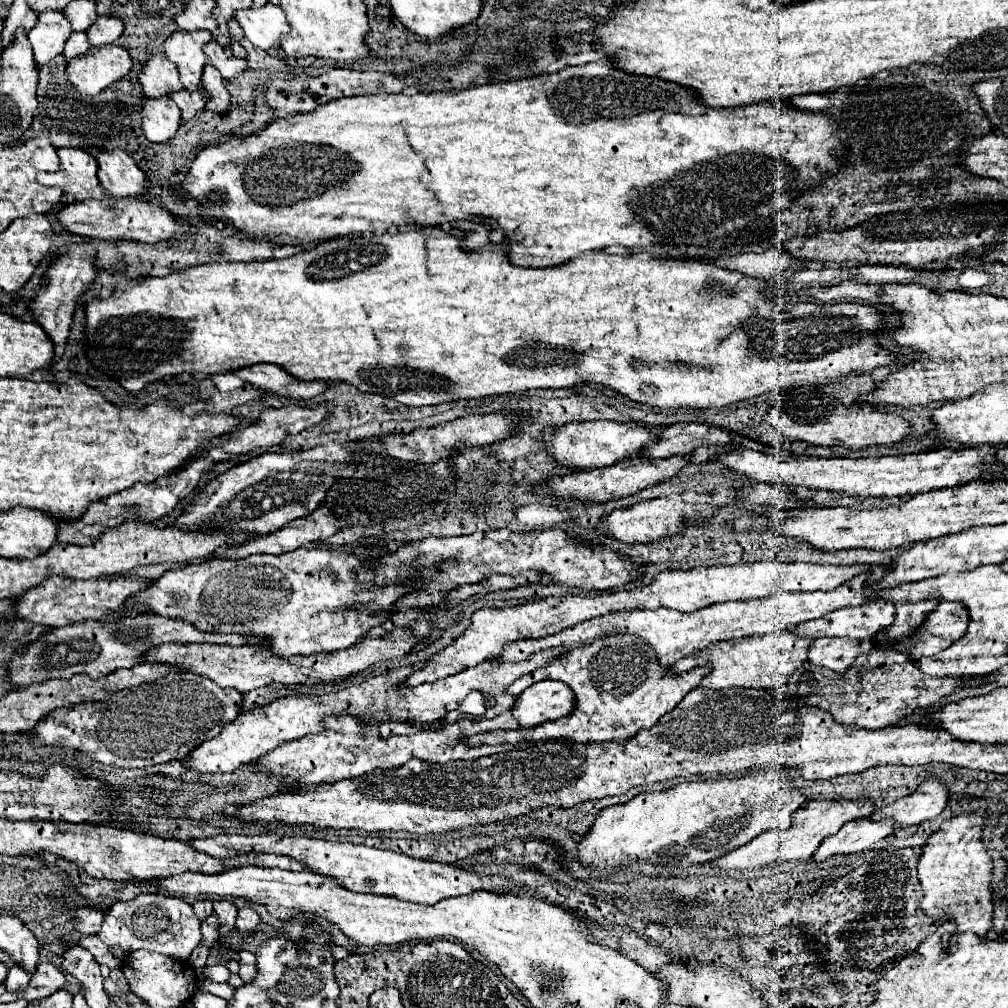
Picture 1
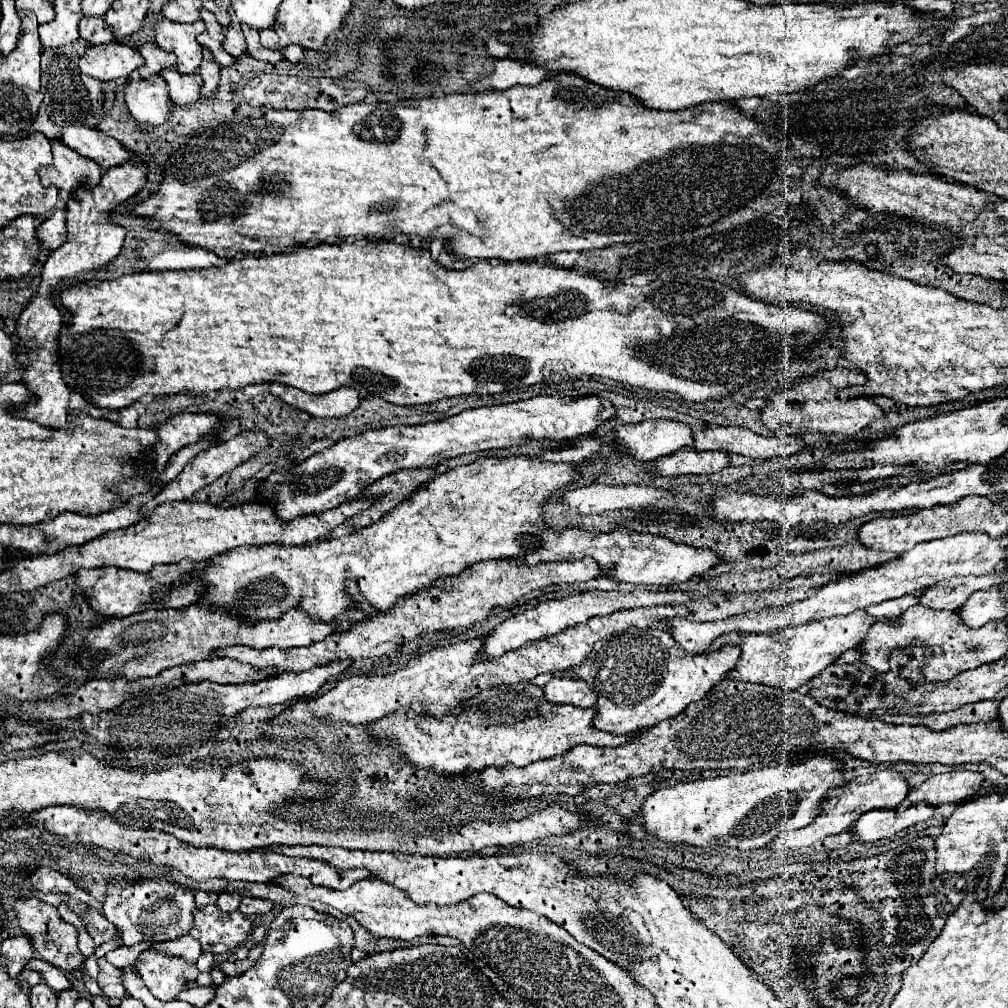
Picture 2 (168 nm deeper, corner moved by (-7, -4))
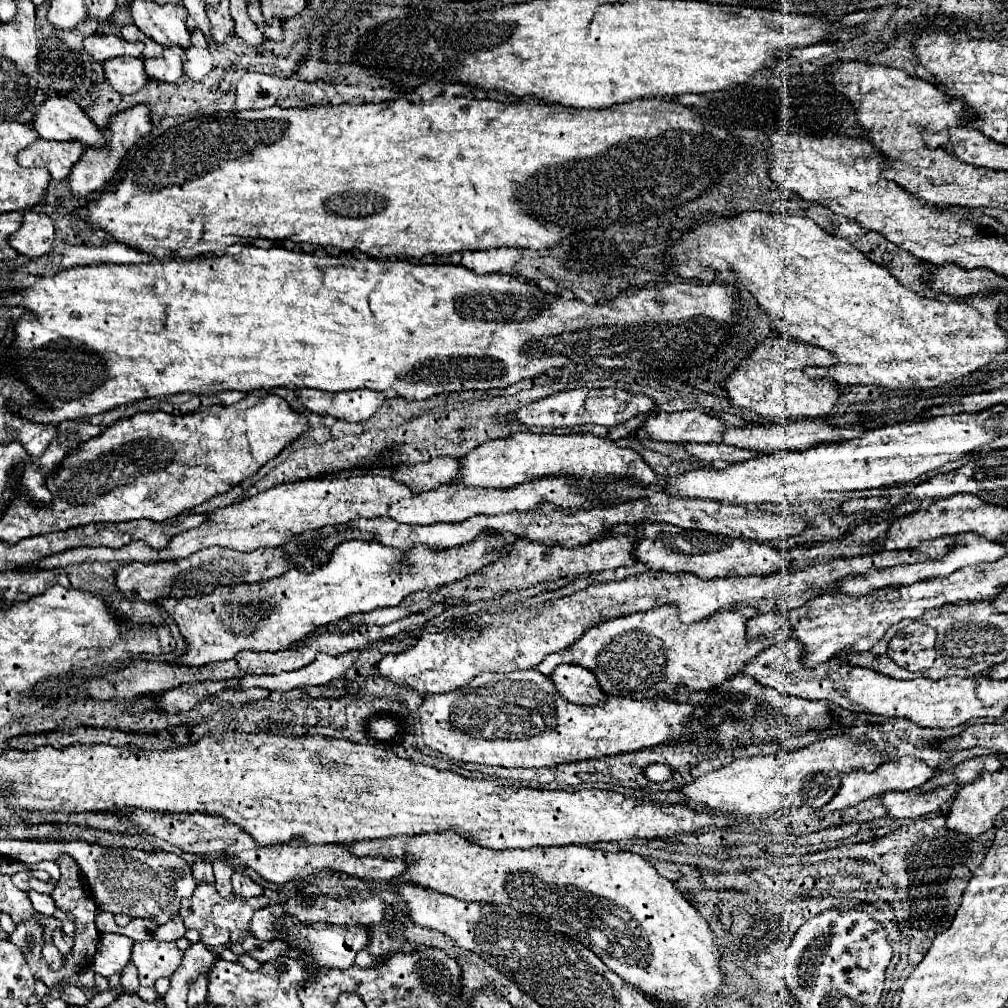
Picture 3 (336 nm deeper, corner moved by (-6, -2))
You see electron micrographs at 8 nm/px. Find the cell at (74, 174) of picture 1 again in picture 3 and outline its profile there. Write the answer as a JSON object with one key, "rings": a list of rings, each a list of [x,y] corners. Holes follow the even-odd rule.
{"rings":[[[37,139],[31,147],[23,149],[17,161],[23,167],[45,167],[55,181],[69,177],[71,167],[79,161],[85,147],[81,143],[55,143],[47,139]]]}

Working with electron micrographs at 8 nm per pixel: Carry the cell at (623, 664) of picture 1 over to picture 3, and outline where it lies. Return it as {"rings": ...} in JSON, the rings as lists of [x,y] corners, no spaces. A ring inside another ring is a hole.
{"rings":[[[655,607],[639,615],[613,619],[613,623],[603,623],[603,627],[595,627],[595,631],[587,631],[575,647],[547,655],[537,669],[543,675],[551,675],[559,663],[575,663],[595,673],[603,695],[645,701],[665,693],[679,703],[687,703],[691,693],[721,687],[725,681],[739,675],[759,651],[783,641],[783,635],[767,635],[767,639],[747,643],[745,623],[753,613],[755,609],[719,611],[713,617],[683,625],[675,607]]]}

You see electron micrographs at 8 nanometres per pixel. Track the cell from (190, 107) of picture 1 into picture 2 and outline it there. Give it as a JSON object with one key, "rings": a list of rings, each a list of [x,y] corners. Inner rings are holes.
{"rings":[[[166,69],[164,73],[160,73],[160,77],[166,81],[168,95],[174,103],[188,105],[200,97],[200,75],[198,73],[184,75],[176,69]]]}

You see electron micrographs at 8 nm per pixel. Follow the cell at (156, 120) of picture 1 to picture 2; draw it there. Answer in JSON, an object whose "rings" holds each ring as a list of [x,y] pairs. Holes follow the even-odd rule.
{"rings":[[[160,75],[146,79],[128,77],[124,93],[128,111],[138,119],[140,125],[162,125],[168,119],[172,101],[168,97],[168,87]]]}

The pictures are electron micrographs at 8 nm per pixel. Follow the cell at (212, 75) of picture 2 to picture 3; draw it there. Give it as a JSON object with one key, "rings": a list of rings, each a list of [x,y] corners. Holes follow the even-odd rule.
{"rings":[[[195,29],[191,33],[191,49],[185,51],[185,65],[183,71],[193,79],[193,81],[201,81],[209,71],[211,71],[211,51],[209,51],[209,43],[203,37],[203,33],[199,29]]]}

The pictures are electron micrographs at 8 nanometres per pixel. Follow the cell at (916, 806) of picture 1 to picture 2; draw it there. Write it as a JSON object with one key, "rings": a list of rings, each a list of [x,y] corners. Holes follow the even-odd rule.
{"rings":[[[954,769],[950,773],[942,775],[932,775],[928,781],[924,781],[920,787],[908,793],[906,805],[914,805],[920,801],[926,801],[933,807],[944,805],[944,803],[964,803],[976,791],[982,787],[984,775],[978,771],[968,771],[968,769]]]}

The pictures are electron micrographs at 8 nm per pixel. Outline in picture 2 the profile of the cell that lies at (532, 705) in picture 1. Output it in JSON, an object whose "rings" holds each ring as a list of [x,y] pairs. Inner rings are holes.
{"rings":[[[552,677],[544,687],[546,699],[550,703],[572,703],[576,707],[596,707],[596,695],[588,689],[586,681]]]}

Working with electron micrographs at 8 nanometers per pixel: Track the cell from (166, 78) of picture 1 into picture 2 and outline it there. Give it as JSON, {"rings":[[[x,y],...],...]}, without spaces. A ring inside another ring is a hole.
{"rings":[[[144,43],[138,49],[144,57],[144,67],[138,69],[140,75],[150,77],[160,73],[164,67],[174,67],[176,65],[176,57],[172,57],[172,53],[164,53],[156,43]]]}

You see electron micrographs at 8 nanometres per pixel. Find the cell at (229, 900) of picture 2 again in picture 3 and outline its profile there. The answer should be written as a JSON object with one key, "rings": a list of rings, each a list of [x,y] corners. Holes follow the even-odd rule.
{"rings":[[[213,861],[213,869],[215,869],[215,887],[219,891],[221,897],[229,897],[233,891],[231,885],[231,875],[233,875],[233,867],[225,861]]]}

